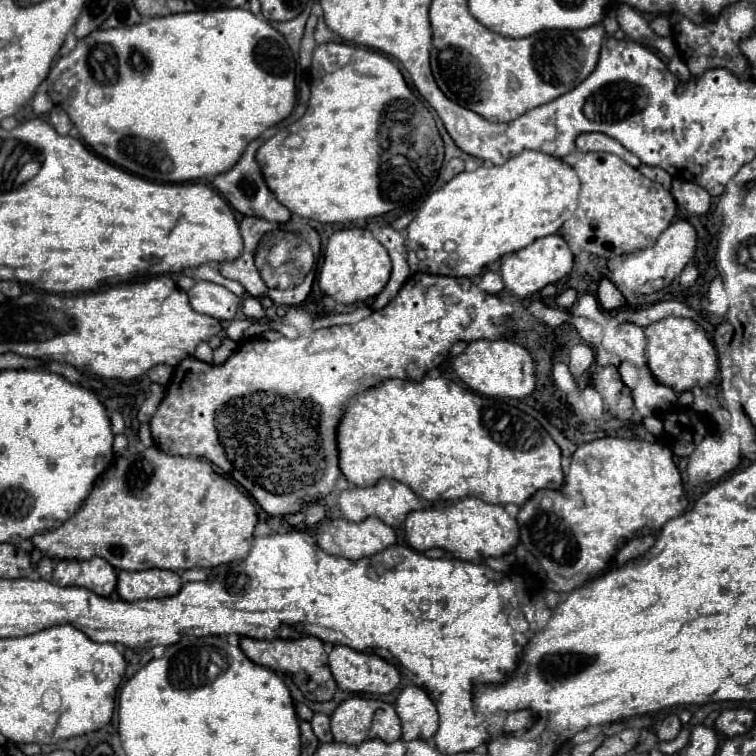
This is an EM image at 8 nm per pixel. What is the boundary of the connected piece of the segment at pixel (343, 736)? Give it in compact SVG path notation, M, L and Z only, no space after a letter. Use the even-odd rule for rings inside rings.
M358 695L338 705L334 715L330 717L330 727L332 727L334 741L346 743L346 745L360 745L372 739L382 739L386 743L400 739L400 719L396 715L396 709L390 703L376 701L376 699L364 699Z

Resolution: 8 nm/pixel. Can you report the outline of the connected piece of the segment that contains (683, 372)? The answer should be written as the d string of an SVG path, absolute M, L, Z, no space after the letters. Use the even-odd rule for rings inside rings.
M666 317L658 323L646 327L648 335L648 365L654 377L682 393L692 387L706 387L716 379L718 373L718 355L708 339L708 333L700 323L690 317Z

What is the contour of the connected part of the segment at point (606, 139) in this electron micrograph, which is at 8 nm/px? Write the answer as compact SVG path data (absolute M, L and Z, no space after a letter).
M598 131L580 133L576 137L576 147L580 151L608 151L608 153L614 153L614 155L622 157L624 161L628 161L632 167L636 167L640 163L640 159L632 151L628 151L620 141L616 141L614 137L610 137L606 133L598 133Z

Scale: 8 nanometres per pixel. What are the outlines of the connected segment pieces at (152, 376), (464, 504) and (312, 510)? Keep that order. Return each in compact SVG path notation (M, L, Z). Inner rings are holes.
M156 365L154 369L148 371L148 379L152 383L158 383L158 385L166 387L168 381L170 381L170 377L172 377L172 373L174 373L174 367L170 367L170 365Z
M466 497L454 505L440 509L414 511L406 519L408 543L416 551L426 551L430 547L442 547L452 557L472 563L486 563L490 557L508 555L518 545L518 521L508 515L506 507L490 505L476 497Z
M322 503L308 505L304 511L306 511L306 523L319 523L326 516L326 509Z

